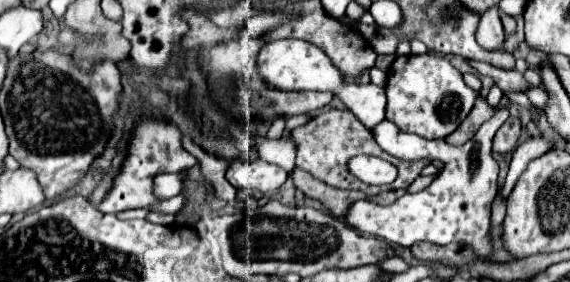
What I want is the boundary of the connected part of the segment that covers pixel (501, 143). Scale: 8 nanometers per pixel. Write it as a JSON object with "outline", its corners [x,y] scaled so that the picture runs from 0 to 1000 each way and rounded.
{"outline":[[[891,418],[888,440],[877,447],[877,461],[867,482],[867,511],[863,532],[874,546],[888,546],[895,532],[902,532],[905,504],[912,482],[912,426],[909,418]]]}

